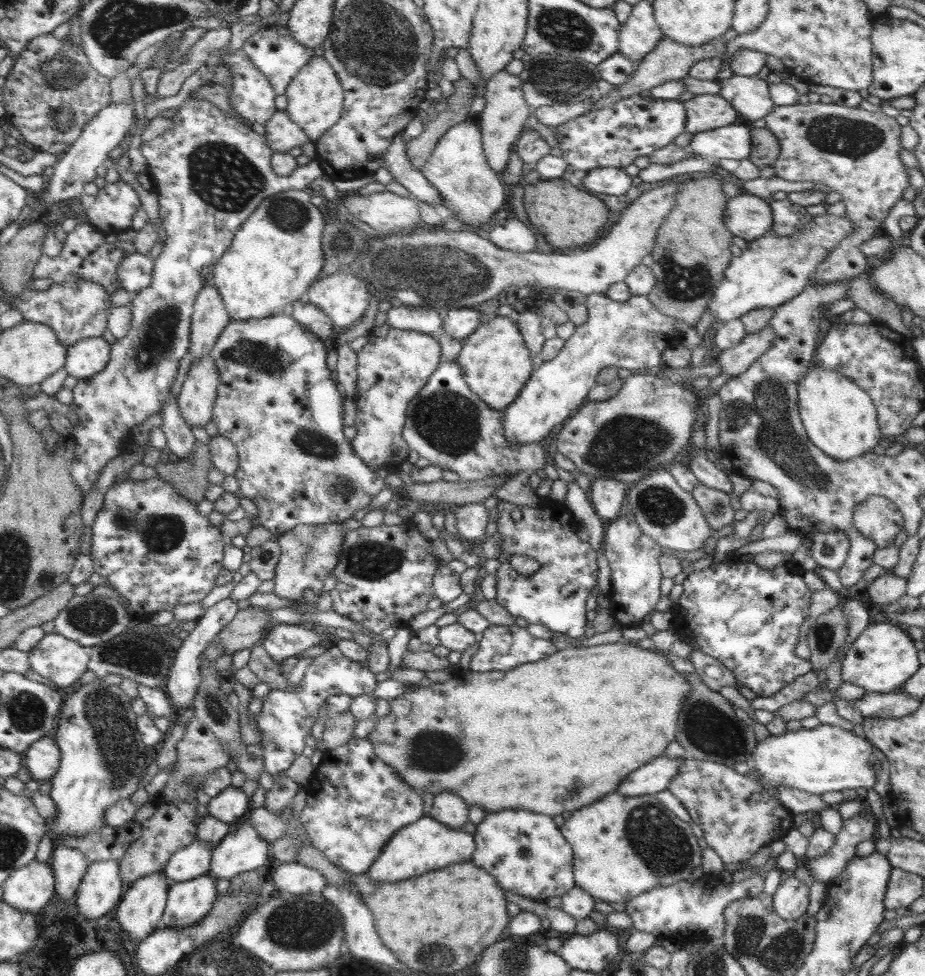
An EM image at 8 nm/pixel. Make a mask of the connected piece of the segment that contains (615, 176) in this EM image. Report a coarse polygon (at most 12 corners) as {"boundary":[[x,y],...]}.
{"boundary":[[594,168],[589,192],[622,196],[632,186],[623,168]]}

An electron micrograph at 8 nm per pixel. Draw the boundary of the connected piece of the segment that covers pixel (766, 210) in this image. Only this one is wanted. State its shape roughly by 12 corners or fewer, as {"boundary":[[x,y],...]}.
{"boundary":[[762,197],[728,198],[724,224],[750,242],[772,230],[772,208]]}

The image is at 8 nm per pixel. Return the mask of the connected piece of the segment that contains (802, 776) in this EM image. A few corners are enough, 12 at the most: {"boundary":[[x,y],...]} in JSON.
{"boundary":[[820,724],[769,735],[750,756],[773,789],[872,788],[873,745]]}

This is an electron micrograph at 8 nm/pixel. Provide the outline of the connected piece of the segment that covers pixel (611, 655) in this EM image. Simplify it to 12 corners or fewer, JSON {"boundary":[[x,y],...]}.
{"boundary":[[568,646],[389,700],[418,794],[556,816],[665,754],[690,684]]}

